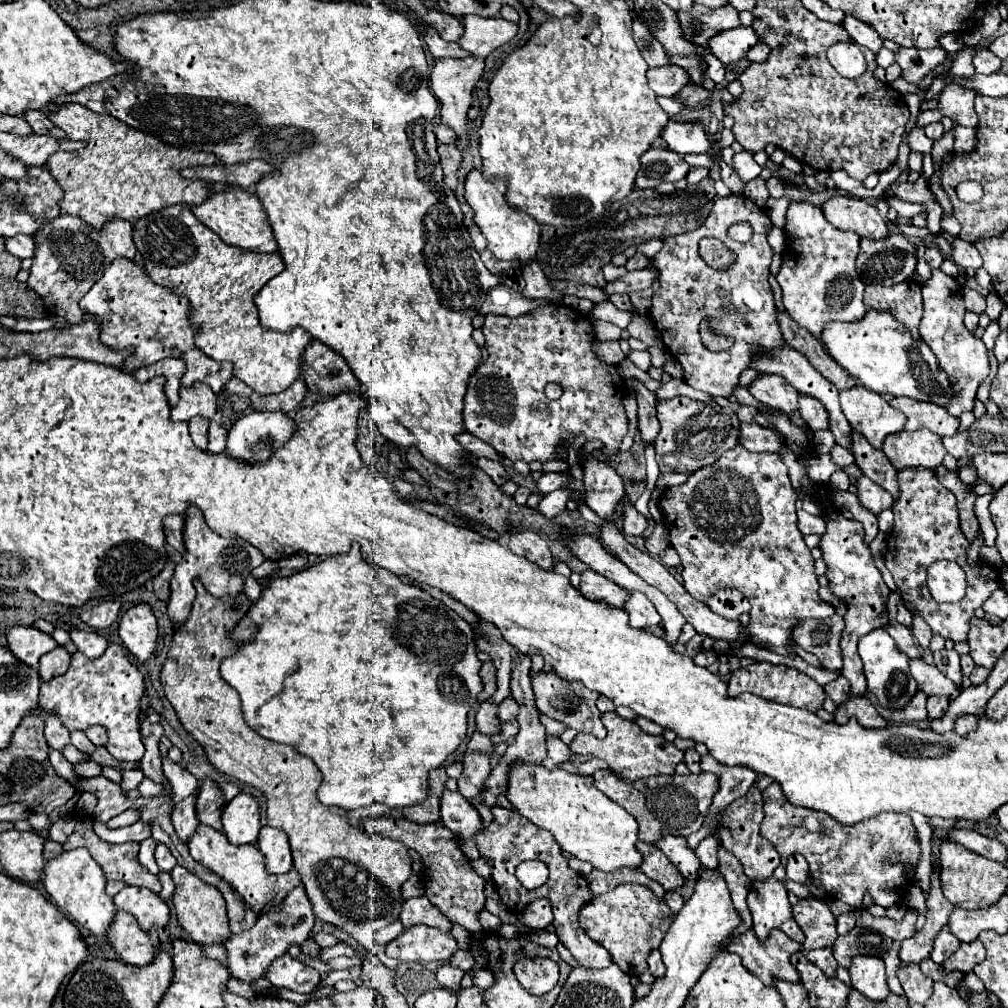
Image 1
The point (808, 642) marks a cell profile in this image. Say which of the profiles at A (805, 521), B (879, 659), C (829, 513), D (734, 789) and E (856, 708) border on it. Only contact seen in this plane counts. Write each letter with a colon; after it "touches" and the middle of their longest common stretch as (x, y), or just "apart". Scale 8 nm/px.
A: apart
B: apart
C: touches (843, 624)
D: apart
E: apart

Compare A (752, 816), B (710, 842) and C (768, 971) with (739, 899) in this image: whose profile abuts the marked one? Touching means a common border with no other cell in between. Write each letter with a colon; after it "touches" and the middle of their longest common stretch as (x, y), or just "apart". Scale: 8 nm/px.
A: touches (738, 860)
B: touches (717, 856)
C: touches (742, 933)

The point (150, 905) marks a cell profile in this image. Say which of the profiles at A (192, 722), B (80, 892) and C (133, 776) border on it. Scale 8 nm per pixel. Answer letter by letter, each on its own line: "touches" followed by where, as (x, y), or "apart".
A: apart
B: touches (114, 904)
C: apart

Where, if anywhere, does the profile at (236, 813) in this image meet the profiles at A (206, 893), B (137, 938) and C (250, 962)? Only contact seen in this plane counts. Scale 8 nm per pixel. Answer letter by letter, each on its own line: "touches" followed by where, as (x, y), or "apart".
A: apart
B: apart
C: apart

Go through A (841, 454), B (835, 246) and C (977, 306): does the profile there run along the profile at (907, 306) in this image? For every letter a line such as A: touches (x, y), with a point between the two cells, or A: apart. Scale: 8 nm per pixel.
A: apart
B: touches (862, 298)
C: apart

